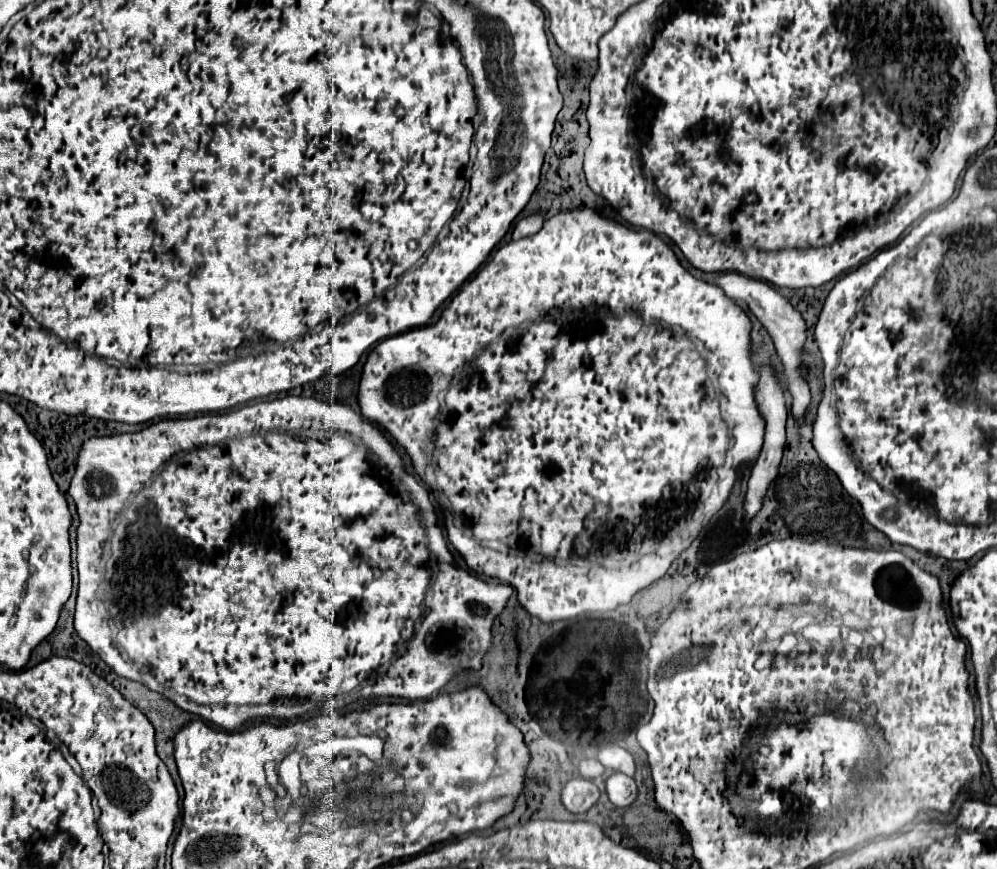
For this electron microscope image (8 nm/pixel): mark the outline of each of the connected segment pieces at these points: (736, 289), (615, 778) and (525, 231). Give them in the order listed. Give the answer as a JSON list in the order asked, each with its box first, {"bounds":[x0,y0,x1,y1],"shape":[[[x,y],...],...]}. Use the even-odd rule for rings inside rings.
[{"bounds":[715,273,811,419],"shape":[[[721,273],[715,279],[715,285],[721,287],[725,291],[725,295],[733,301],[745,301],[747,307],[751,309],[751,313],[763,323],[763,327],[769,331],[769,335],[773,337],[775,349],[785,365],[785,377],[789,383],[789,391],[793,395],[793,417],[795,419],[803,419],[803,413],[811,401],[811,393],[809,393],[809,385],[801,379],[799,375],[799,365],[801,365],[801,347],[805,343],[805,321],[803,317],[791,307],[791,303],[781,297],[773,287],[769,287],[763,281],[755,281],[751,277],[739,275],[739,273]]]},{"bounds":[605,773,637,807],"shape":[[[623,773],[609,775],[609,779],[605,781],[605,789],[607,789],[609,801],[615,807],[629,807],[637,797],[637,785],[633,777],[627,777]]]},{"bounds":[513,215,543,239],"shape":[[[529,215],[521,221],[517,221],[517,225],[513,229],[513,239],[523,239],[529,235],[535,235],[541,227],[543,227],[543,217],[541,215]]]}]

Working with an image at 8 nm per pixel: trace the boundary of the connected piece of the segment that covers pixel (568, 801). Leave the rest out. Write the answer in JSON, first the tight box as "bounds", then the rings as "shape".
{"bounds":[561,779,599,813],"shape":[[[571,779],[561,793],[561,801],[571,813],[587,813],[597,803],[597,799],[599,789],[587,779]]]}

